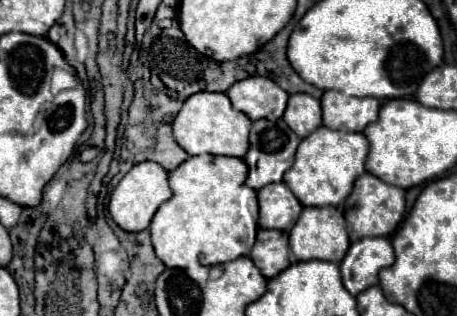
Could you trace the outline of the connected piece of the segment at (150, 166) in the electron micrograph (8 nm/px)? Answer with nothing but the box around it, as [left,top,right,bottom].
[109,161,171,233]

